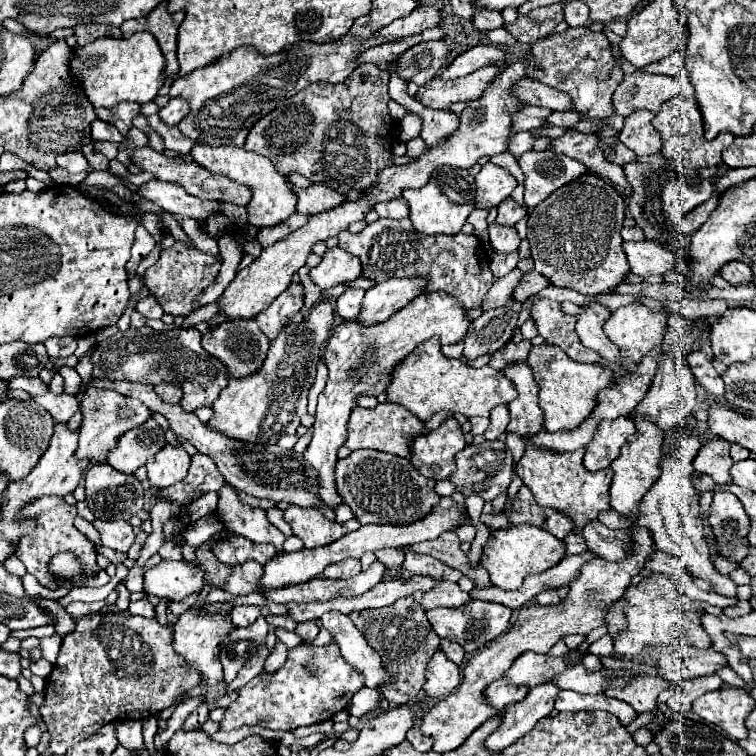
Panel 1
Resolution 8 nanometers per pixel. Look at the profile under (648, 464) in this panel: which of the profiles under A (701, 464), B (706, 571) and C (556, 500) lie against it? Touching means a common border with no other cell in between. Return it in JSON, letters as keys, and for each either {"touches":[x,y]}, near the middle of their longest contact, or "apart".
{"A":"apart","B":{"touches":[650,487]},"C":{"touches":[610,486]}}

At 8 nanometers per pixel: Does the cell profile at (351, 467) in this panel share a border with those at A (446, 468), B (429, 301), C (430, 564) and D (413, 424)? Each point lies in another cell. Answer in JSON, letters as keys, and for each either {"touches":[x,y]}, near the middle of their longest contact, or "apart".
{"A":{"touches":[420,473]},"B":{"touches":[335,483]},"C":"apart","D":{"touches":[381,451]}}

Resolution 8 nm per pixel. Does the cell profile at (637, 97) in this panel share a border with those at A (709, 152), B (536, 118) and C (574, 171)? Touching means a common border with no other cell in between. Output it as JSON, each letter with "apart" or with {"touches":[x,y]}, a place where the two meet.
{"A":{"touches":[673,97]},"B":"apart","C":"apart"}

